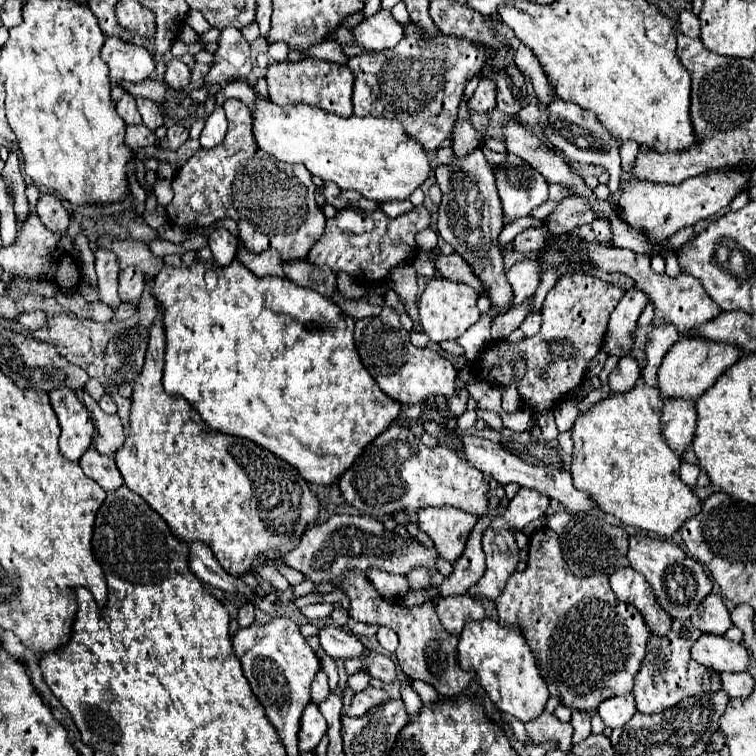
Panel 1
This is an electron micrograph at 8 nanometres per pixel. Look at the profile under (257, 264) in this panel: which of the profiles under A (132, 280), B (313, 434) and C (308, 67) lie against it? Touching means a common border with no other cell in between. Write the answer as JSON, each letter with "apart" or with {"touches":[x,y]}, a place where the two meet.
{"A":"apart","B":{"touches":[254,273]},"C":"apart"}

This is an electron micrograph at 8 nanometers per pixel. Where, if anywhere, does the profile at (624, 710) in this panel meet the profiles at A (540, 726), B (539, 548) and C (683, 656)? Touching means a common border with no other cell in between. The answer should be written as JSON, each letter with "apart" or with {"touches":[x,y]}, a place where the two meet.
{"A":"apart","B":{"touches":[610,697]},"C":{"touches":[635,701]}}

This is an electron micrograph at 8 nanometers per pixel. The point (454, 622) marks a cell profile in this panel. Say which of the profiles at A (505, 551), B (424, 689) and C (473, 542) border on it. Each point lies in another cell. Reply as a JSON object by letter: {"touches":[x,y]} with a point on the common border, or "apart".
{"A":{"touches":[473,596]},"B":"apart","C":{"touches":[452,594]}}

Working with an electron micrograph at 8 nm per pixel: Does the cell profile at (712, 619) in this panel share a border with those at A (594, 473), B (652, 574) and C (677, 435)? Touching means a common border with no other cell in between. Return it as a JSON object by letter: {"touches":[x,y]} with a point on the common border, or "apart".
{"A":"apart","B":{"touches":[698,605]},"C":"apart"}

